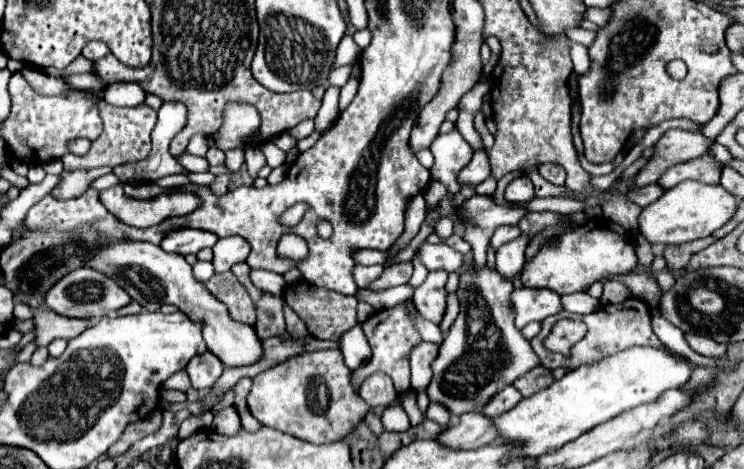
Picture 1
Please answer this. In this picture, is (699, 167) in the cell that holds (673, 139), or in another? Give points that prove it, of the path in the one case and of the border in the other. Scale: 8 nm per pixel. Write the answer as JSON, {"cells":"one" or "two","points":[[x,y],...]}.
{"cells":"two","points":[[682,163],[687,162],[688,160],[693,160],[694,158],[703,156],[705,153],[707,153]]}

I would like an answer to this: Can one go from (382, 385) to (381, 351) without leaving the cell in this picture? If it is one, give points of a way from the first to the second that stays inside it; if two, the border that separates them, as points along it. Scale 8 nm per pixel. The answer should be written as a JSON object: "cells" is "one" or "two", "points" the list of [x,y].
{"cells":"two","points":[[359,394],[360,388],[364,385],[365,381],[372,374],[381,372],[387,374],[392,379],[397,395]]}

